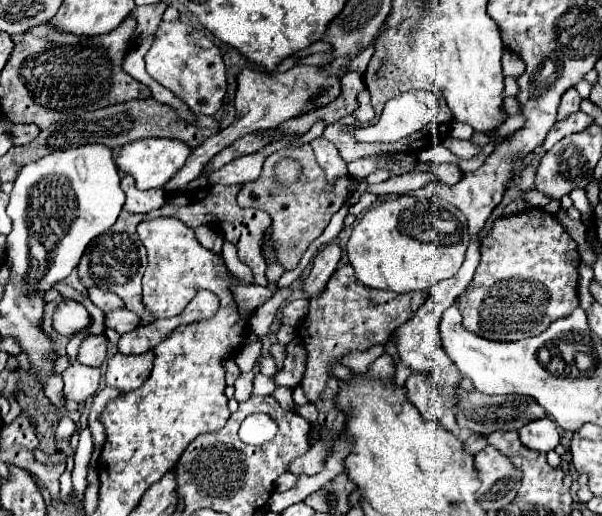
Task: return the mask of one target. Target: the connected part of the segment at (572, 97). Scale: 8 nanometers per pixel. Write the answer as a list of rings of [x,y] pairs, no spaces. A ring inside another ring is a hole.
[[[576,88],[566,90],[566,94],[562,96],[562,102],[560,102],[560,108],[558,108],[558,120],[578,112],[580,110],[580,102],[582,102],[582,96],[576,92]]]

